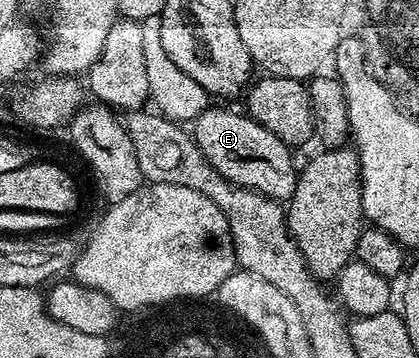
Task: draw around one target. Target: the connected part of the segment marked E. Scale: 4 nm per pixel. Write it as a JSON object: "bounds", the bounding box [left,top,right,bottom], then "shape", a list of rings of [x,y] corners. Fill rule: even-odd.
{"bounds":[190,109,298,198],"shape":[[[204,109],[191,123],[190,133],[202,156],[226,180],[236,186],[244,186],[247,190],[257,190],[268,198],[291,198],[298,177],[291,159],[293,151],[279,136],[247,113]]]}

